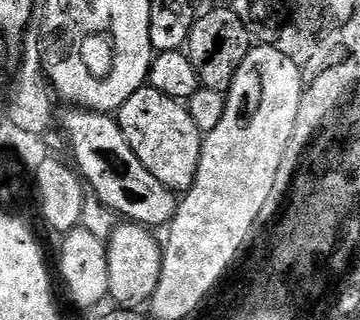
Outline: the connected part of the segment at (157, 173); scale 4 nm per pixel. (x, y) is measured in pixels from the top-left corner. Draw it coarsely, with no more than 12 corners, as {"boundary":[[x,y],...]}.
{"boundary":[[147,85],[116,118],[140,165],[177,192],[204,135],[189,106]]}

